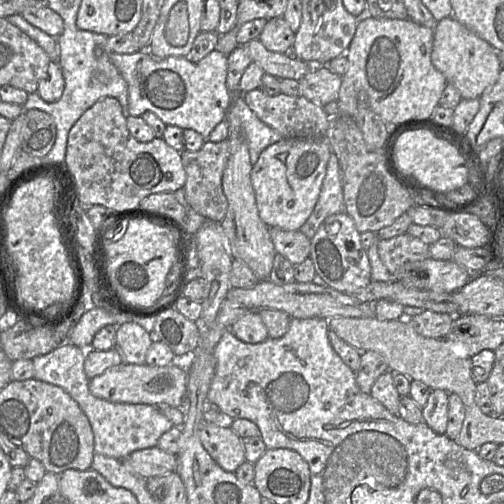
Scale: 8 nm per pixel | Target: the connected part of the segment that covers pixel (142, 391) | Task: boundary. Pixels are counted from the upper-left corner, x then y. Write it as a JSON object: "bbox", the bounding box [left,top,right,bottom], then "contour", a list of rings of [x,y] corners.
{"bbox":[90,361,187,407],"contour":[[[183,361],[169,365],[121,363],[90,379],[91,393],[101,399],[115,403],[150,404],[166,403],[180,407],[187,389],[187,373]]]}

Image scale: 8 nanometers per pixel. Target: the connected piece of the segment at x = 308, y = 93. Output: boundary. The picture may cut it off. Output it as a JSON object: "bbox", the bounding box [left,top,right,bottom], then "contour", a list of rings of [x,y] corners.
{"bbox":[299,65,342,107],"contour":[[[313,65],[312,69],[299,80],[299,95],[324,107],[337,100],[342,76],[334,73],[328,65]]]}

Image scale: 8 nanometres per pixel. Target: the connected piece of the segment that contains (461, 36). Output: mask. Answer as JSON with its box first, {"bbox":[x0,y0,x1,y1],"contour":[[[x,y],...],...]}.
{"bbox":[431,16,503,99],"contour":[[[453,16],[438,21],[433,33],[431,62],[445,76],[447,82],[457,88],[462,99],[480,98],[486,89],[497,82],[503,66],[499,59],[499,53],[488,42],[461,24]]]}

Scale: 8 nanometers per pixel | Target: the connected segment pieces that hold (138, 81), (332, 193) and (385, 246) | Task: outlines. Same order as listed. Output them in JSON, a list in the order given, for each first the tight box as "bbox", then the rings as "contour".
[{"bbox":[110,49,234,140],"contour":[[[147,49],[132,54],[110,53],[110,60],[119,70],[128,85],[128,109],[132,116],[142,116],[146,111],[155,113],[165,124],[184,129],[193,129],[206,140],[213,129],[226,119],[227,111],[234,102],[234,96],[227,87],[227,56],[217,49],[197,63],[185,56],[154,57]]]},{"bbox":[300,152,345,239],"contour":[[[331,152],[318,201],[300,231],[311,239],[327,217],[341,212],[345,212],[341,170],[336,154]]]},{"bbox":[378,232,430,277],"contour":[[[408,232],[378,243],[380,259],[394,277],[406,262],[430,258],[429,245]]]}]

